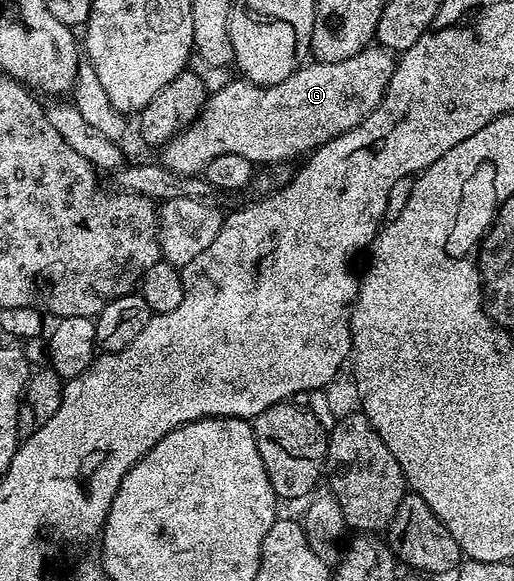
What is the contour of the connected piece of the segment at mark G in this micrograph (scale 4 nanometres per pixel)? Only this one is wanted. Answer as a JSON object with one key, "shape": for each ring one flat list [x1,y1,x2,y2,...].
{"shape":[[370,45,347,61,306,62,279,85,260,87,237,77,234,83,214,90,199,117,160,148,160,162,181,176,201,175,215,157,225,153,239,153,255,165,285,163,296,155,312,153,327,140,355,129,376,109,394,66,390,52]]}

